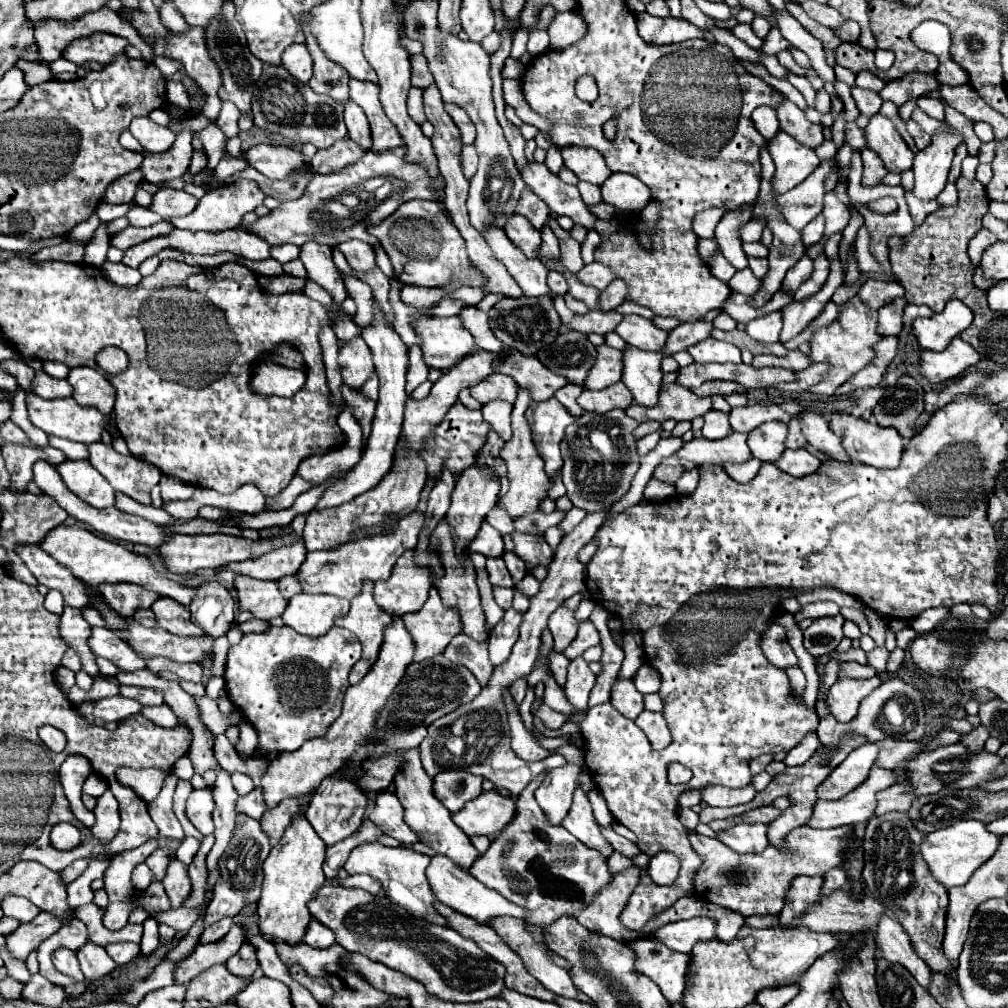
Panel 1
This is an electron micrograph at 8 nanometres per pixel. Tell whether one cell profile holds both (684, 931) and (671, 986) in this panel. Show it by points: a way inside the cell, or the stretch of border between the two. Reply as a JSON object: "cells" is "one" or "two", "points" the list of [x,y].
{"cells":"two","points":[[649,938],[659,941],[660,943],[663,943],[664,945],[666,945],[666,947],[669,947],[674,951],[689,954]]}

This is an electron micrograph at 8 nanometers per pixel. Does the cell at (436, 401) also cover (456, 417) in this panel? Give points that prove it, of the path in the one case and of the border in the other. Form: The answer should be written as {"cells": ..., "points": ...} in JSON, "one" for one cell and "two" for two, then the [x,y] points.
{"cells":"two","points":[[428,477],[427,465],[422,451],[427,447],[427,440],[444,420],[450,407],[454,403],[459,402]]}

